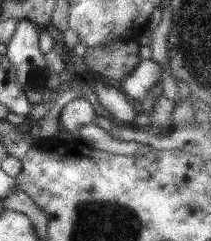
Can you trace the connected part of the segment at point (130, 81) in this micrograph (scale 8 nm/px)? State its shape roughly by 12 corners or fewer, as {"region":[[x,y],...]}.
{"region":[[141,63],[120,81],[133,101],[143,101],[162,81],[162,65]]}

